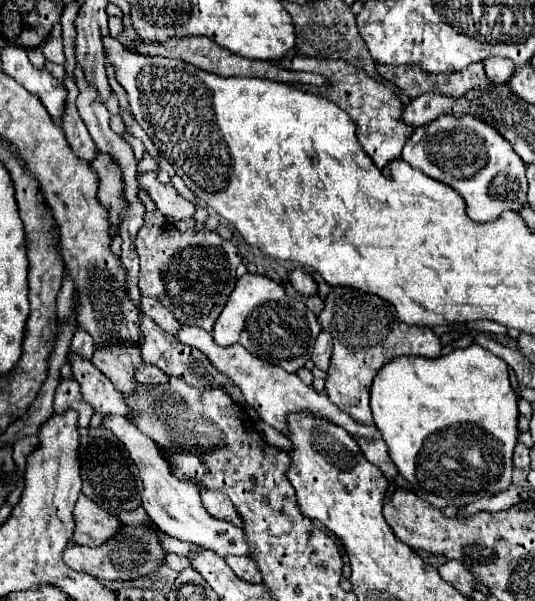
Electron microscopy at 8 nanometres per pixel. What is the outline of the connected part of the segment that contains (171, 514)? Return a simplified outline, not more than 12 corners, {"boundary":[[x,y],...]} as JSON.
{"boundary":[[123,417],[101,427],[125,445],[159,529],[221,557],[249,555],[243,531],[211,517],[157,445]]}

